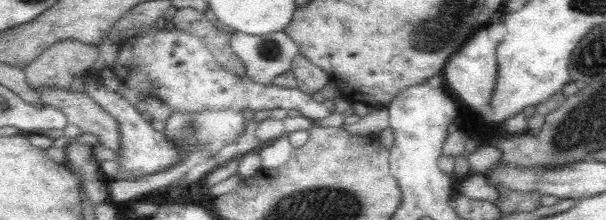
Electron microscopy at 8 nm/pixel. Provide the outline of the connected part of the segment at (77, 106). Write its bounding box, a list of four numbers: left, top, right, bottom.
[35,87,119,153]

